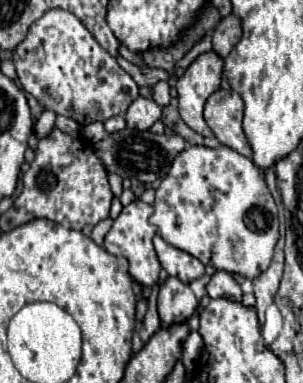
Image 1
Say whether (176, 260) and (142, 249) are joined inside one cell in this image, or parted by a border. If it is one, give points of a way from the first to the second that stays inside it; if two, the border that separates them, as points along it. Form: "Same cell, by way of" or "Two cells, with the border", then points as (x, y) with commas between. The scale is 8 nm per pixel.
Two cells, with the border (158, 233), (157, 235), (154, 235), (153, 244), (156, 255), (158, 256), (158, 261), (160, 261), (160, 265), (163, 267), (163, 270)

